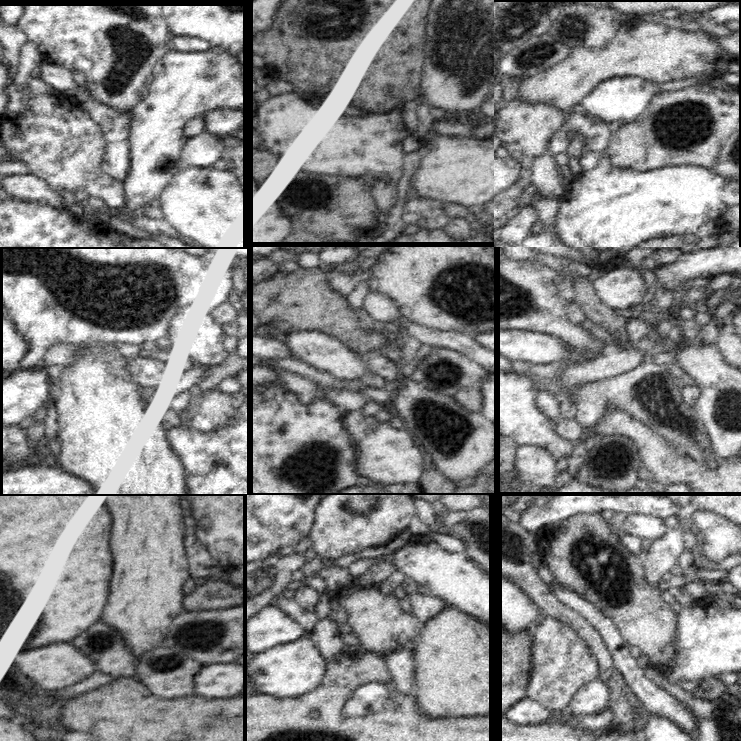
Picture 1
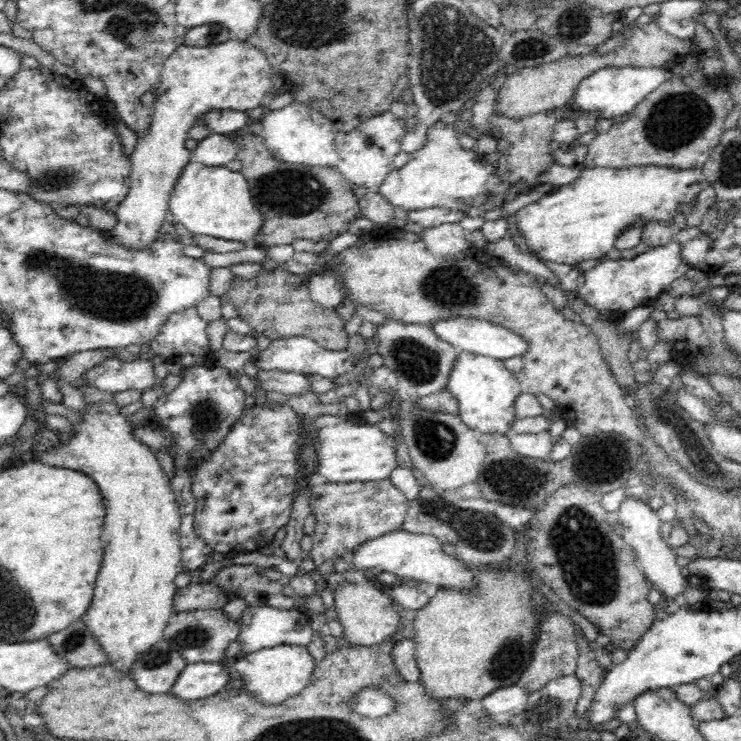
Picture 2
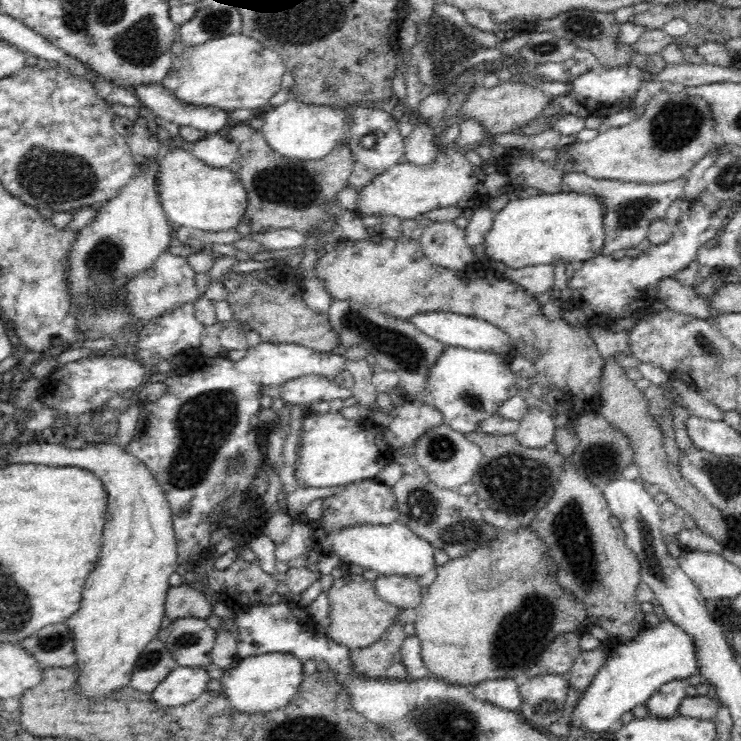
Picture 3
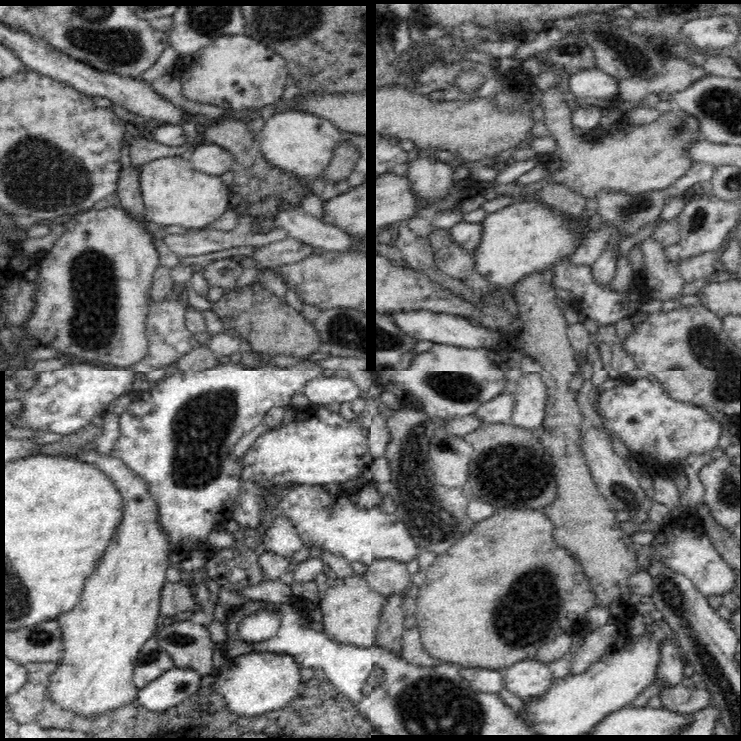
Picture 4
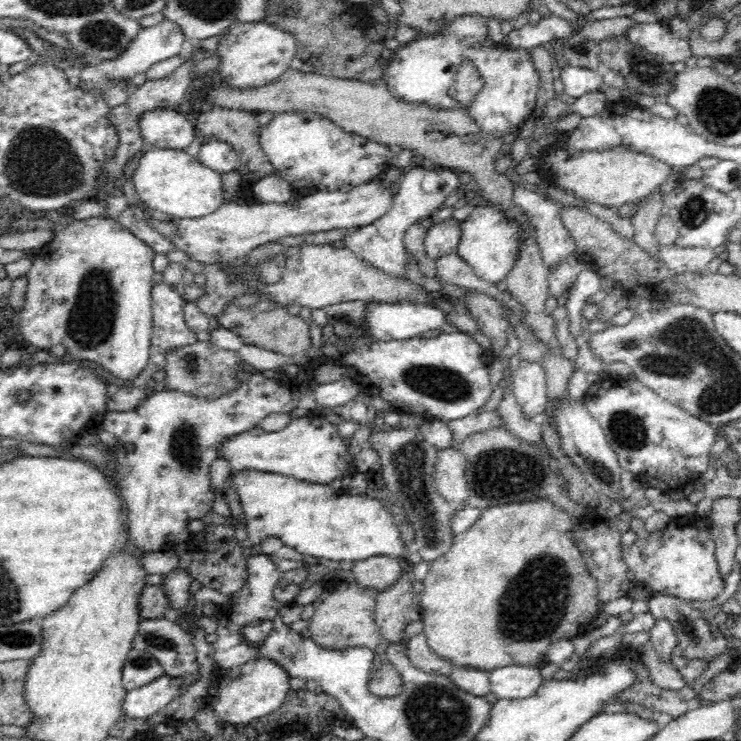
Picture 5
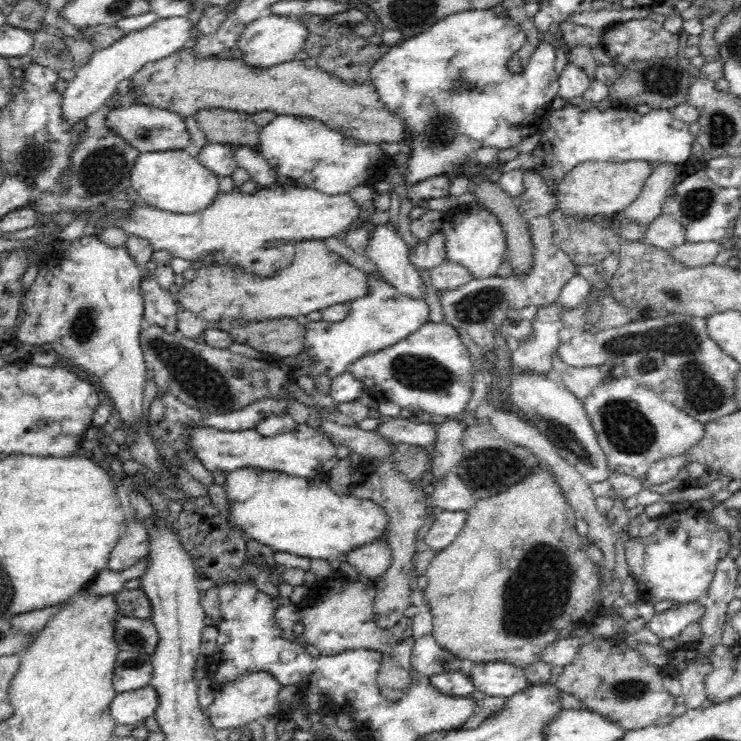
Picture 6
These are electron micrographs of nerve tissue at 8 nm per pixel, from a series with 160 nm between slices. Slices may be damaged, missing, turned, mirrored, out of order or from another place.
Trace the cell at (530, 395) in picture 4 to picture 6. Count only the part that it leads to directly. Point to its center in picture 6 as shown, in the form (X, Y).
(535, 356)

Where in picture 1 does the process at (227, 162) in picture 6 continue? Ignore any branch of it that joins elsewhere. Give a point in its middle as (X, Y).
(204, 150)

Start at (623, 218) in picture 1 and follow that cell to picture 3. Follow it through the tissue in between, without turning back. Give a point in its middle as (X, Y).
(548, 229)

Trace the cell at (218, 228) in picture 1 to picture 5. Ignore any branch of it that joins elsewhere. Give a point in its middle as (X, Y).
(169, 180)

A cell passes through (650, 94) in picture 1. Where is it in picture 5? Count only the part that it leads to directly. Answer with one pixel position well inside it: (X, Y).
(577, 81)

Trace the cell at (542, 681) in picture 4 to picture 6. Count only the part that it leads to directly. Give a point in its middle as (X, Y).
(498, 680)

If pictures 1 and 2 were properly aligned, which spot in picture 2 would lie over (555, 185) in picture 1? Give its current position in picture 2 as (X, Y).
(550, 179)

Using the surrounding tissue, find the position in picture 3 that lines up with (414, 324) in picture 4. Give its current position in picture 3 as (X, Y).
(409, 321)

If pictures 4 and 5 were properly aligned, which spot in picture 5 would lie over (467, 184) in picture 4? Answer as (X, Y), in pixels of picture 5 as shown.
(462, 181)

